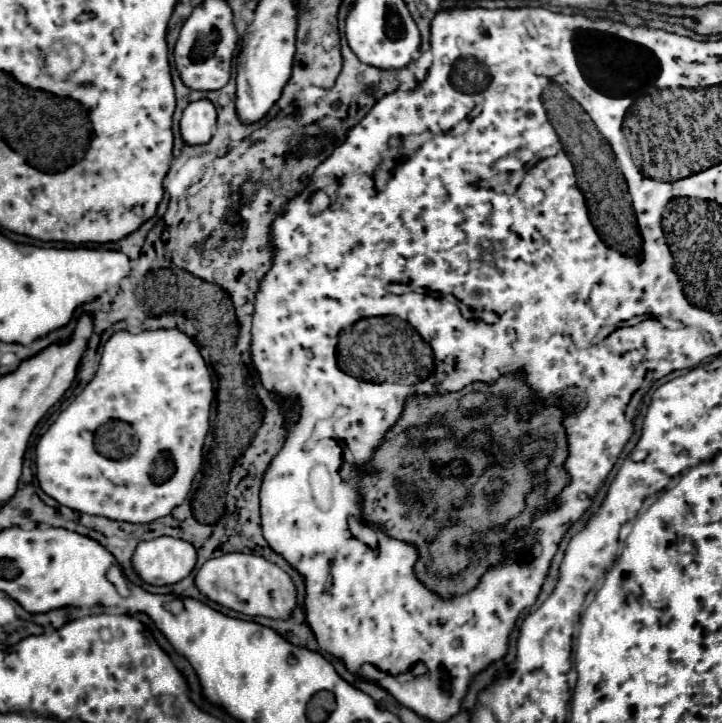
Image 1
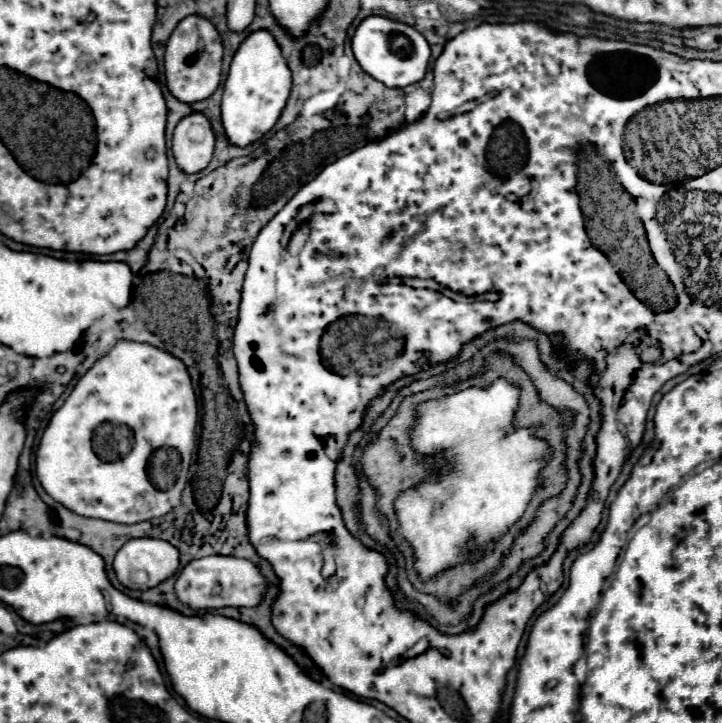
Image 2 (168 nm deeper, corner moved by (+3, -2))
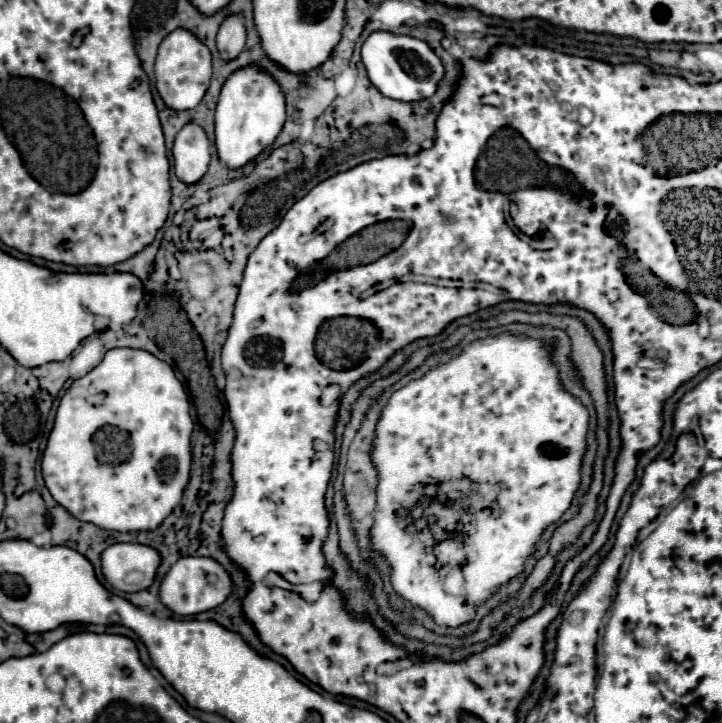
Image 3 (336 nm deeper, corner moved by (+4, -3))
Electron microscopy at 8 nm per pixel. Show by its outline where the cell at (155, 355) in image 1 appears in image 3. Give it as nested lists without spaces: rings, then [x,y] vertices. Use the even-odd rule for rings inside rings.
[[[113,348],[105,354],[97,368],[75,380],[59,402],[55,424],[41,458],[45,486],[51,496],[77,520],[93,522],[99,528],[119,532],[155,530],[179,504],[189,482],[191,432],[193,420],[189,414],[189,398],[173,368],[145,350]],[[111,498],[123,498],[129,500],[129,504],[107,504]]]

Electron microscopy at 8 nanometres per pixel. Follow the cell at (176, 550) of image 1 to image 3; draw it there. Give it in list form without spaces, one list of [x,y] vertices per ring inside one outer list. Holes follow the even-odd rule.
[[[113,544],[101,554],[101,568],[119,592],[147,590],[159,568],[159,552],[145,544]]]

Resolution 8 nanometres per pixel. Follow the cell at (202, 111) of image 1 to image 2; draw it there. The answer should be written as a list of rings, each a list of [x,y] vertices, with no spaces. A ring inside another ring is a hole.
[[[188,115],[184,117],[174,131],[172,139],[172,153],[176,159],[176,165],[192,175],[208,167],[214,151],[214,133],[204,119],[204,115]]]

